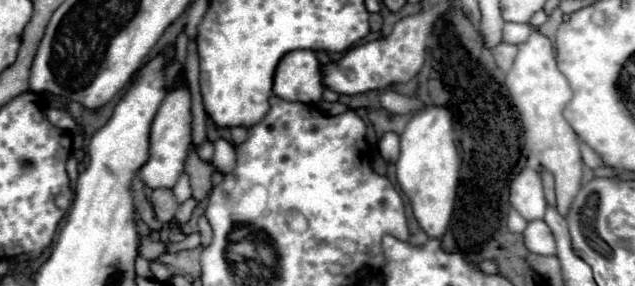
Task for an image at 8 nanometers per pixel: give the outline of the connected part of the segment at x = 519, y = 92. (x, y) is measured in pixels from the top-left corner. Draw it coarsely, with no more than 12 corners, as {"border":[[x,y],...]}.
{"border":[[537,30],[507,90],[525,144],[555,176],[567,216],[581,186],[579,138],[563,118],[569,82]]}

